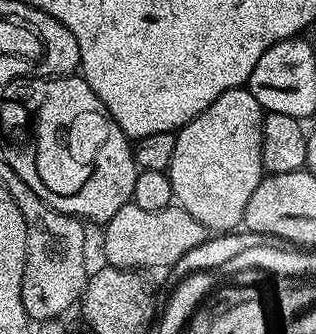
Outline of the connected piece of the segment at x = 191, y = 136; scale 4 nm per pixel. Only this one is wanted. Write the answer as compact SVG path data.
M239 88L224 92L200 116L196 116L176 133L176 149L172 151L172 164L168 171L172 180L174 202L187 210L210 232L234 232L242 226L244 208L252 200L252 192L261 184L262 169L262 119L264 111L249 89Z

